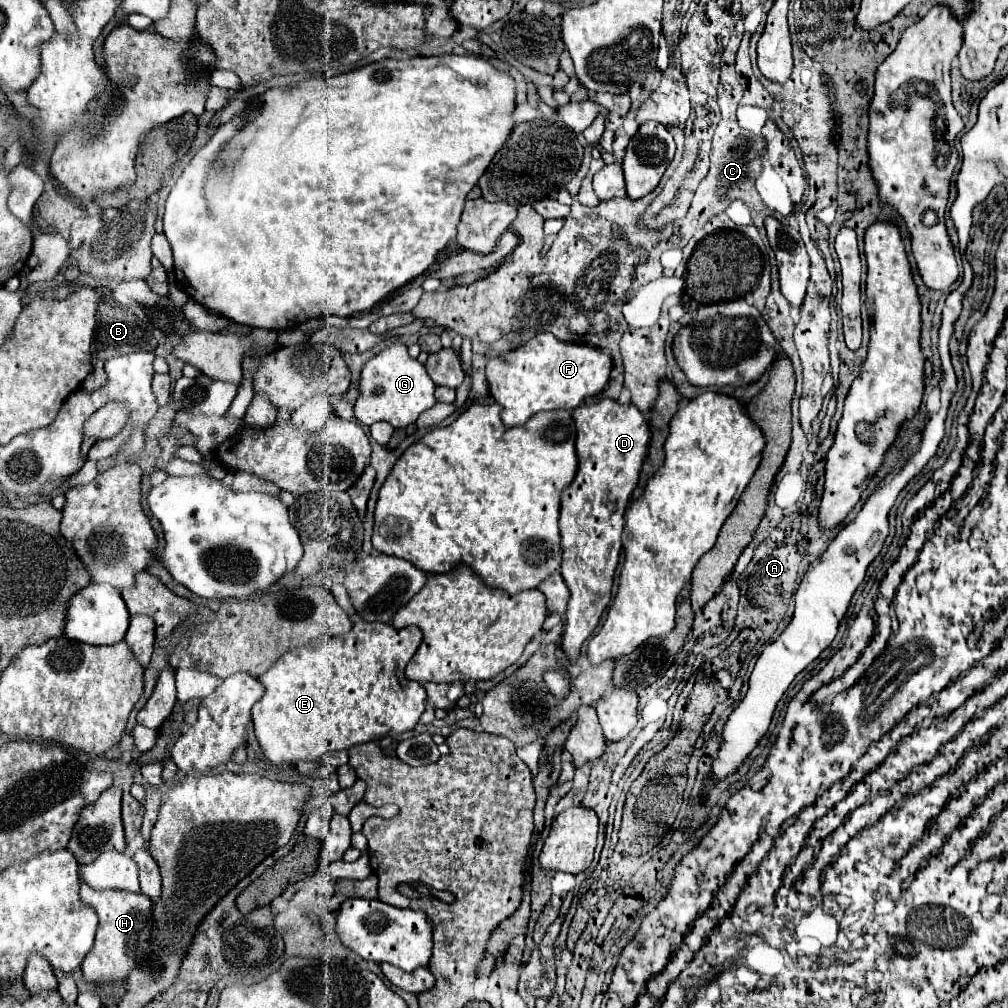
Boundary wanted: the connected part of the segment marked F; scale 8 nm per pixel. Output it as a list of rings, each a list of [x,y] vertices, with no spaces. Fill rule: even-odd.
[[[544,332],[536,334],[524,346],[506,354],[490,358],[486,364],[486,380],[492,398],[502,406],[504,426],[522,426],[532,414],[540,410],[568,410],[572,412],[586,398],[598,396],[610,378],[612,360],[600,348],[586,344],[560,342],[556,336]]]

